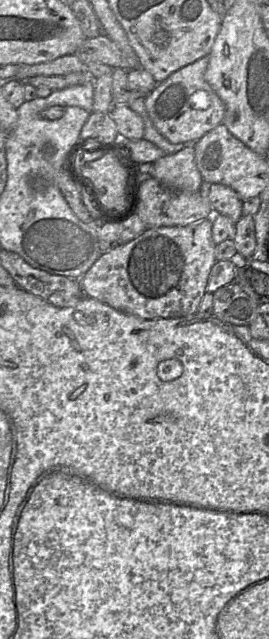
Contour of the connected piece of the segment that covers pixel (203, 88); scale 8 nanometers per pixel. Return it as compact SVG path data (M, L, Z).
M207 55L180 68L158 83L145 98L145 107L153 125L173 144L197 142L223 121L225 105L204 78L208 62Z

